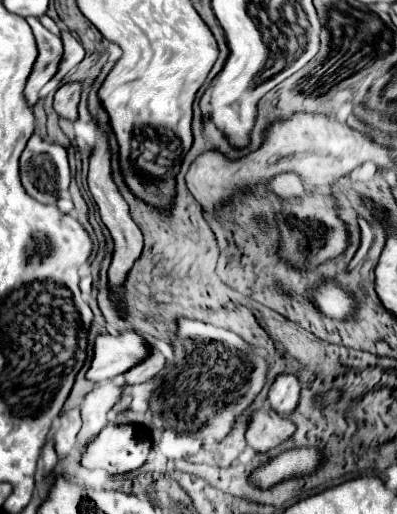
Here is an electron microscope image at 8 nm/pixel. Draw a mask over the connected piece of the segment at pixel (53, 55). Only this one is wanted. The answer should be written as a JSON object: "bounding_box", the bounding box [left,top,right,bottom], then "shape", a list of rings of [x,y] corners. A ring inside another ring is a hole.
{"bounding_box":[25,16,63,108],"shape":[[[31,16],[31,18],[27,18],[27,22],[35,34],[37,50],[39,50],[33,72],[25,86],[25,98],[27,98],[29,106],[33,108],[39,102],[39,90],[55,76],[55,72],[59,68],[59,62],[63,56],[63,46],[61,46],[61,38],[51,34],[37,18]]]}

